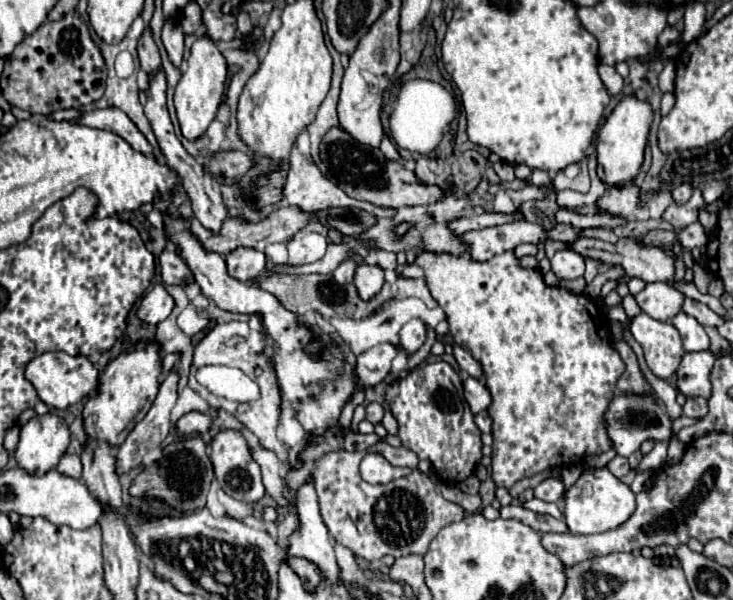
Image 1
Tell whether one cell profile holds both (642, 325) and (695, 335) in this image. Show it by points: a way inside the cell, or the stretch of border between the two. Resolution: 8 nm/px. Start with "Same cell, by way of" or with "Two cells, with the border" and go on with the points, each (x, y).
Two cells, with the border (669, 321), (679, 331), (686, 352)

